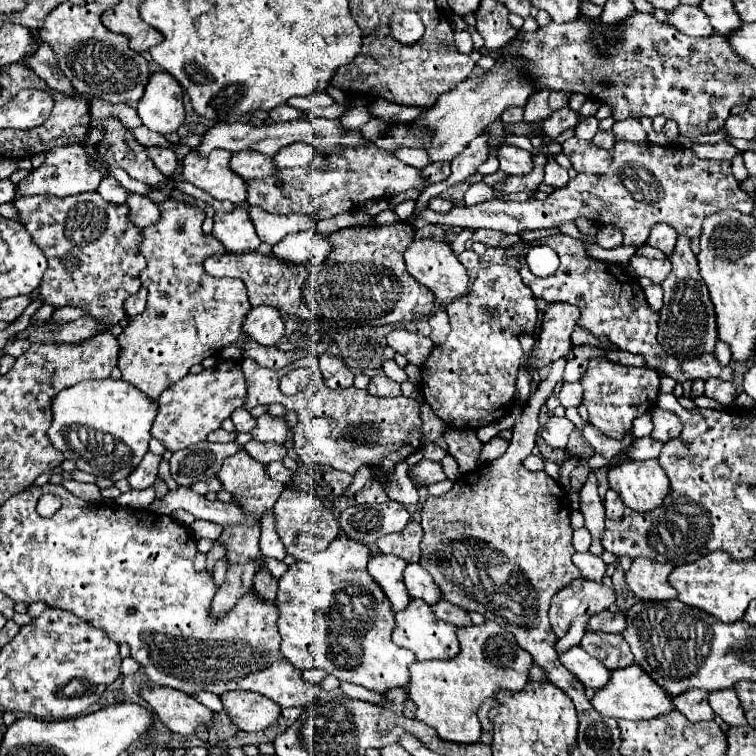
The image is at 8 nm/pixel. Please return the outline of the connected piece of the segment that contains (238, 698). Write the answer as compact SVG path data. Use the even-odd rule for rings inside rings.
M231 691L219 695L231 723L241 731L263 731L271 727L281 715L281 707L251 691Z

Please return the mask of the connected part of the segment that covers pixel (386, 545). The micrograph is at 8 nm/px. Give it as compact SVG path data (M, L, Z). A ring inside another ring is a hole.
M409 521L409 525L403 531L379 537L377 547L381 553L397 555L407 563L417 563L421 557L421 549L419 549L421 537L423 537L421 525L417 521Z

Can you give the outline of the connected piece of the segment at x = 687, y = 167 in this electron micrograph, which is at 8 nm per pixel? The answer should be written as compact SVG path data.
M571 137L561 143L561 151L571 159L573 169L577 171L577 177L567 183L563 189L555 189L545 201L523 201L523 203L503 203L497 199L473 205L473 207L453 207L449 213L435 213L431 209L423 209L415 213L409 223L415 225L415 229L421 229L425 225L451 225L451 227L473 227L473 229L499 229L503 233L521 233L531 229L551 229L563 221L575 221L577 217L587 217L595 225L615 225L623 231L623 245L643 245L649 237L649 231L655 223L667 223L671 225L679 235L687 237L699 237L701 235L701 223L707 215L719 209L737 209L741 213L751 215L755 207L755 197L745 193L741 189L741 181L733 177L731 161L705 161L695 157L691 149L685 149L681 145L653 145L649 141L643 141L635 145L633 141L617 141L611 149L601 149L593 145L593 141L583 141L577 137Z

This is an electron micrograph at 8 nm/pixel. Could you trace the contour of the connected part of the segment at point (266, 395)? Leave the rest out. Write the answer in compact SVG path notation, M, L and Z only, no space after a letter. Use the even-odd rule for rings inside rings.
M305 355L295 361L295 365L287 365L285 369L267 369L251 359L243 359L241 367L249 385L245 409L281 403L285 409L297 413L297 425L293 427L293 445L301 461L309 467L329 465L333 469L341 469L353 475L361 465L371 465L373 481L383 483L383 479L393 473L397 463L405 461L413 451L421 447L421 403L417 399L409 399L403 395L393 399L381 399L355 387L329 389L321 381L315 355ZM297 367L309 367L313 375L305 391L287 397L279 391L279 379Z

